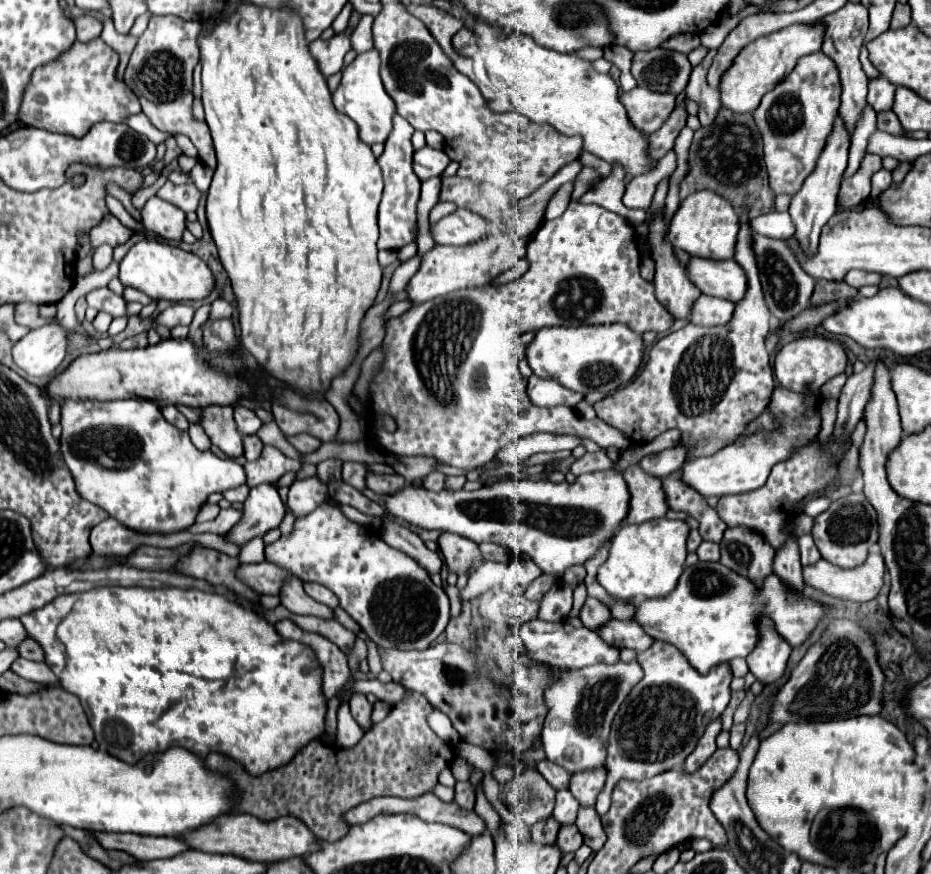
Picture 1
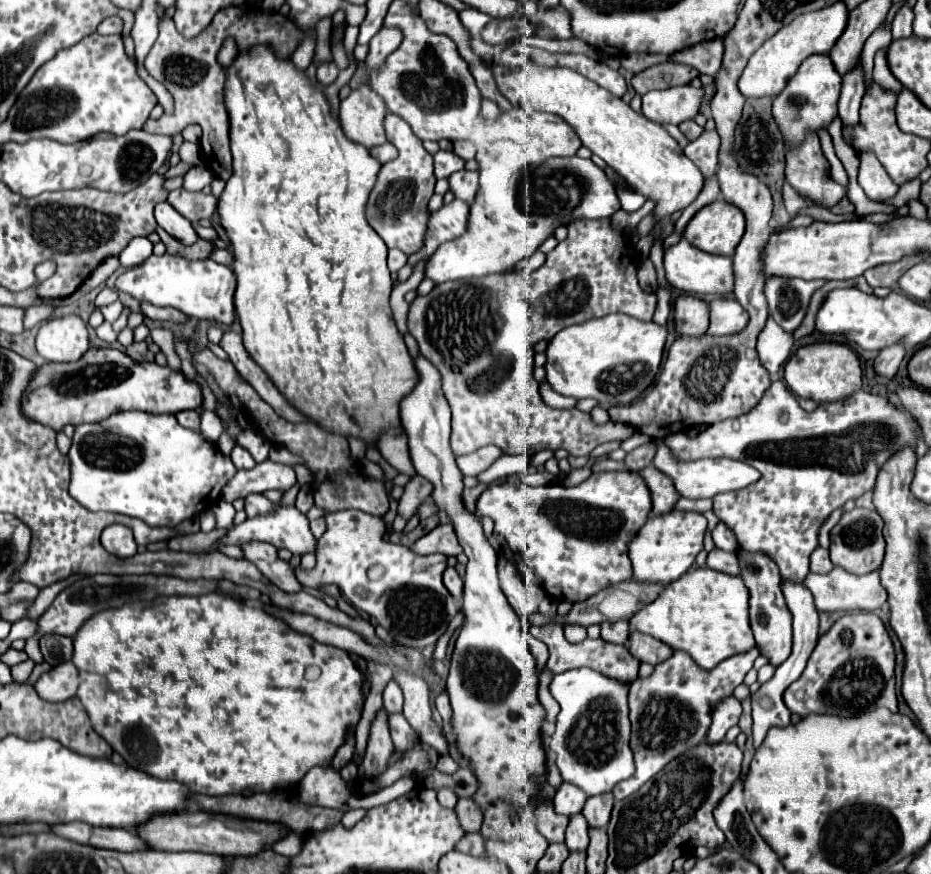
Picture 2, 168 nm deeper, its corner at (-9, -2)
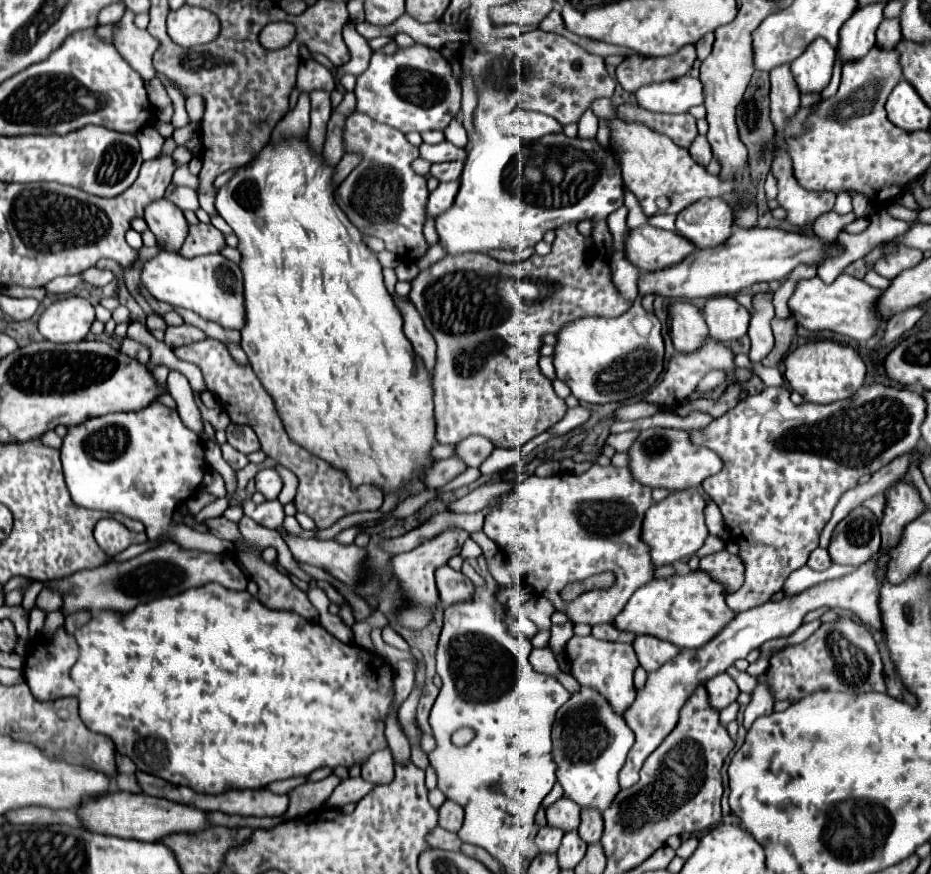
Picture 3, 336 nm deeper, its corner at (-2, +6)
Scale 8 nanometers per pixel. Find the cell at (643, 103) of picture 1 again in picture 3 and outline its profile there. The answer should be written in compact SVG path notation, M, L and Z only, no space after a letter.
M691 74L641 86L635 92L637 104L651 112L687 112L703 104L703 84Z

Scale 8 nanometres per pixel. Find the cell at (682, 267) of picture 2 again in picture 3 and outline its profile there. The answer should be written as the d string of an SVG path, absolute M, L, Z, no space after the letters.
M649 224L631 230L625 244L629 262L641 272L657 272L675 266L689 258L695 250L697 246L693 246L687 238Z

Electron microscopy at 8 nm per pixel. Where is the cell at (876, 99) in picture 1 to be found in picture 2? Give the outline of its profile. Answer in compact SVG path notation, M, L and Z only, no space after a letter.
M886 48L878 50L876 56L874 56L874 72L872 72L874 80L884 86L886 90L894 90L894 92L900 92L902 90L902 84L894 78L894 74L890 72L890 66L888 66L888 60L886 60Z

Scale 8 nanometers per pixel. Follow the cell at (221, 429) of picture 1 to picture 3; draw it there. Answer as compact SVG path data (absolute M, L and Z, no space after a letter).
M223 444L223 446L221 446L221 450L223 450L223 458L227 460L227 464L229 464L231 468L235 468L235 470L241 470L241 468L245 468L245 466L249 464L247 456L245 456L243 452L235 450L233 446L229 446L229 444Z

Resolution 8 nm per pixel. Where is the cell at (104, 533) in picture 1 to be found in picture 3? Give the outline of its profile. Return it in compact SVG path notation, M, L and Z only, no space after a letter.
M101 518L95 524L95 540L109 556L115 556L129 548L131 544L145 543L148 541L146 534L131 532L121 522L113 518Z

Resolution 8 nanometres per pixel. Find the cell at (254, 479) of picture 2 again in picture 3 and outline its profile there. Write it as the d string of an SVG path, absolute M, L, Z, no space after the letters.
M275 468L269 470L261 470L255 476L255 486L261 494L265 494L267 500L275 500L283 488L283 480L279 476L279 472Z

